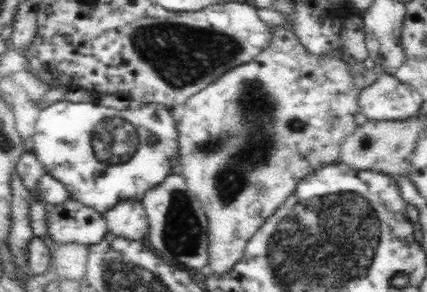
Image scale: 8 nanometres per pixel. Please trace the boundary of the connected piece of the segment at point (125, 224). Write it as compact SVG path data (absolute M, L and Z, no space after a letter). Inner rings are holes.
M122 198L102 214L108 231L125 238L145 241L148 219L141 198Z

